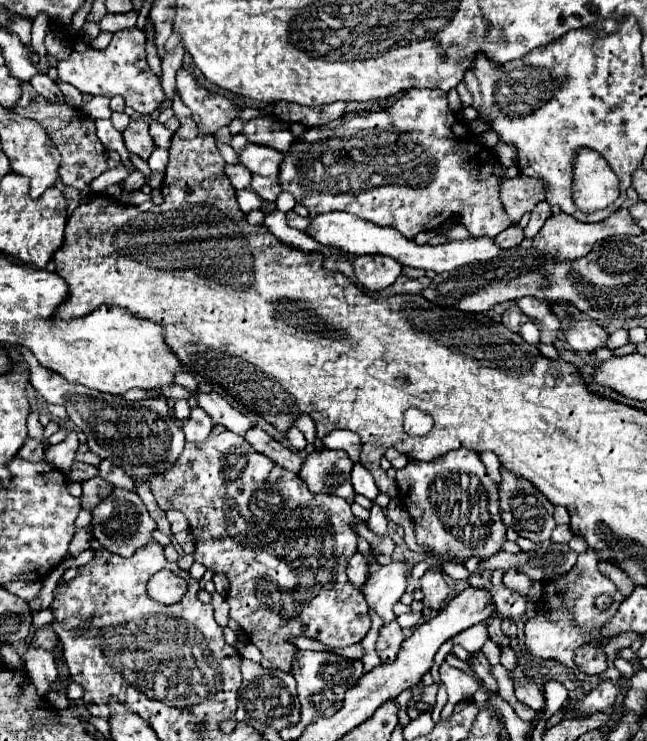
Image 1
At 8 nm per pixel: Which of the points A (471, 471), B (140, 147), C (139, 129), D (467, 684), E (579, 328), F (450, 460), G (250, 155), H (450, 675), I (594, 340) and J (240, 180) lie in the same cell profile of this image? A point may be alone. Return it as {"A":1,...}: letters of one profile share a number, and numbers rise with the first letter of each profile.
{"A":1,"B":2,"C":2,"D":3,"E":4,"F":1,"G":5,"H":3,"I":4,"J":6}

